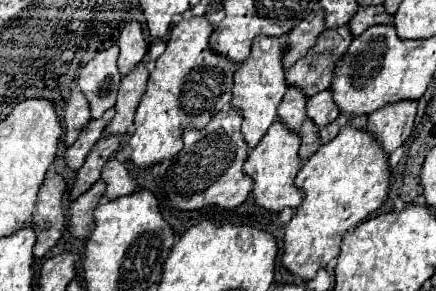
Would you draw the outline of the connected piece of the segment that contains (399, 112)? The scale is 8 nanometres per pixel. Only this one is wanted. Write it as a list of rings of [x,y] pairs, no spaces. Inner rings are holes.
[[[417,100],[391,102],[369,114],[367,130],[371,130],[381,140],[387,152],[393,152],[409,138],[415,114],[417,114]]]

